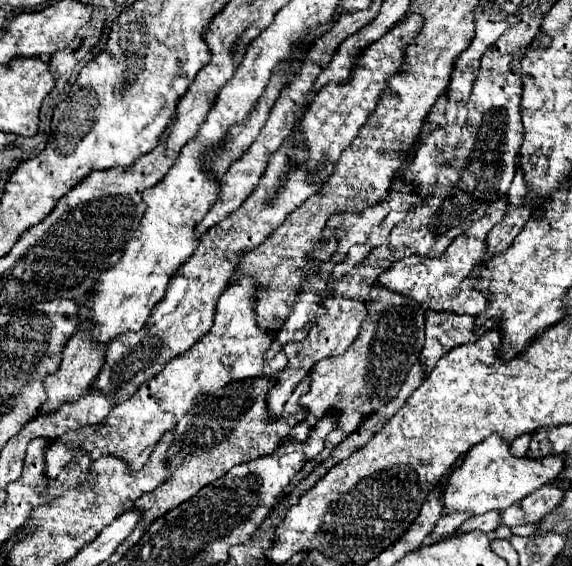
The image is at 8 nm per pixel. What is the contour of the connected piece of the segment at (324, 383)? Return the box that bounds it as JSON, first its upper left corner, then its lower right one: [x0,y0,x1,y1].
[281,286,425,478]

